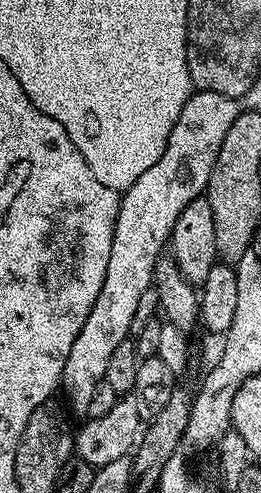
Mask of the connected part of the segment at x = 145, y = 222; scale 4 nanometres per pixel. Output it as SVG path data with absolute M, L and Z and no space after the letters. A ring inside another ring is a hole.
M193 91L191 98L182 106L182 114L178 114L178 122L174 122L174 130L166 142L166 150L162 150L162 158L134 182L121 195L120 209L116 215L116 225L114 226L114 238L110 242L110 262L106 265L106 282L102 282L102 290L98 290L98 298L86 318L82 322L82 330L78 330L78 338L74 338L74 346L70 346L70 354L66 357L66 366L62 370L63 399L68 399L67 407L73 413L87 413L91 400L94 398L94 390L104 383L106 365L110 363L111 356L118 346L118 342L129 339L133 331L132 323L134 314L138 311L138 302L142 294L146 294L148 288L153 287L154 266L158 258L169 247L174 230L174 222L178 222L178 214L186 210L186 206L194 199L198 198L206 188L214 162L218 158L218 150L222 150L222 138L226 138L226 130L238 118L242 111L239 99L213 92Z

